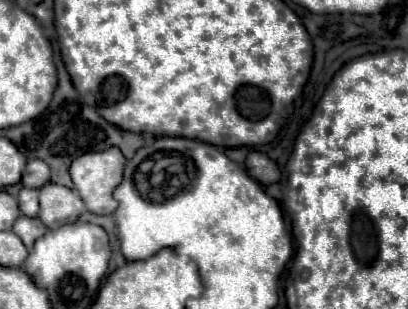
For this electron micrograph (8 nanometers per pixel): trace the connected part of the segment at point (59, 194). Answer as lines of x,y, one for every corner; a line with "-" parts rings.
53,182
39,188
39,202
39,218
47,228
59,228
67,222
75,222
85,212
85,204
75,190

